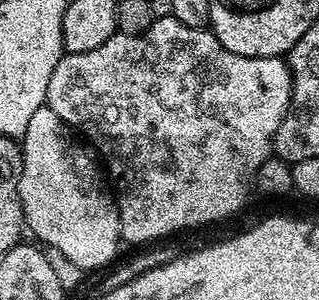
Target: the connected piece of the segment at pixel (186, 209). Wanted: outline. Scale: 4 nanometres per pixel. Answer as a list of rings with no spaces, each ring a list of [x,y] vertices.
[[[173,16],[157,17],[142,35],[122,35],[116,32],[110,39],[106,39],[106,43],[102,43],[102,47],[94,47],[94,51],[65,53],[58,67],[54,67],[54,75],[50,75],[50,87],[46,87],[46,105],[77,134],[85,133],[89,141],[87,144],[102,158],[103,168],[114,190],[116,209],[120,212],[121,242],[144,245],[147,241],[168,237],[179,229],[192,229],[195,225],[220,221],[243,207],[244,200],[248,197],[248,185],[250,189],[250,182],[262,167],[262,163],[266,163],[266,159],[273,156],[276,132],[292,108],[292,73],[288,70],[288,62],[284,57],[238,55],[222,47],[211,28],[186,27],[186,23]]]

